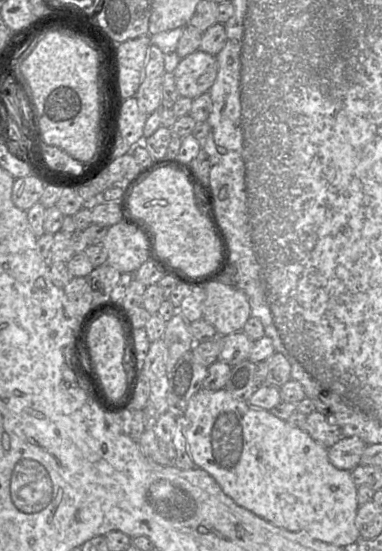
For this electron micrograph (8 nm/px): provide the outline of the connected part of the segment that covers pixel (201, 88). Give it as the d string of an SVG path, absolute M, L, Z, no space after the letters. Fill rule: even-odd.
M197 50L180 59L174 75L175 85L181 97L194 99L209 92L217 76L216 55Z

